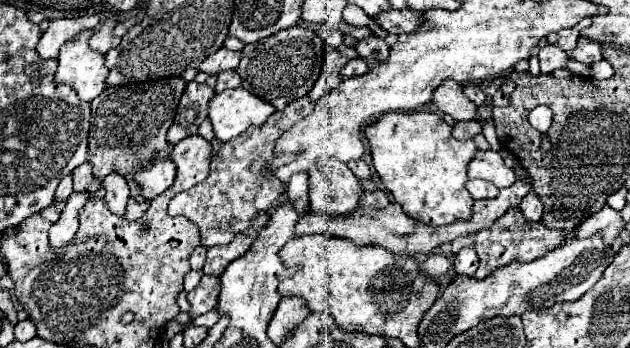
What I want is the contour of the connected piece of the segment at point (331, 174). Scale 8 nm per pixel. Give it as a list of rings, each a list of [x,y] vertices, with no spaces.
[[[324,159],[312,165],[310,175],[310,205],[322,213],[350,213],[358,207],[362,187],[346,163]]]

